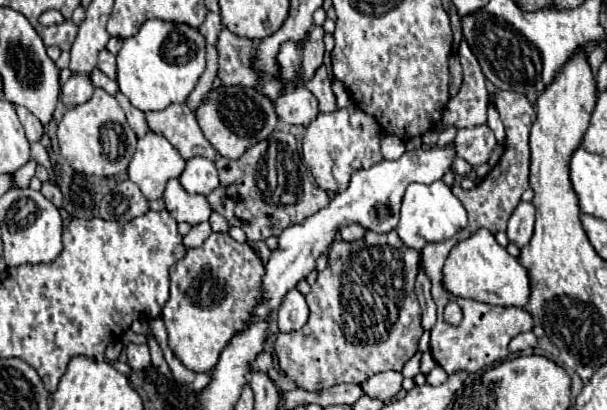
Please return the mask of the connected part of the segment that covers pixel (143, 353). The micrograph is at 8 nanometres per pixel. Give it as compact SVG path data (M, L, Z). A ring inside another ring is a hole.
M127 344L127 364L133 370L143 370L149 364L149 348L145 344Z

